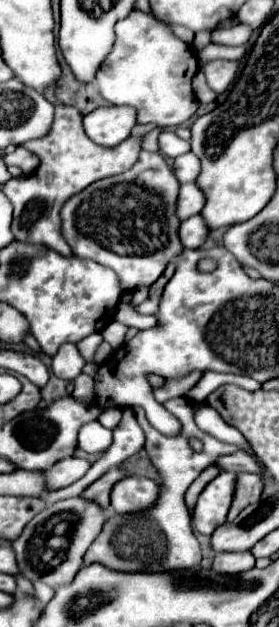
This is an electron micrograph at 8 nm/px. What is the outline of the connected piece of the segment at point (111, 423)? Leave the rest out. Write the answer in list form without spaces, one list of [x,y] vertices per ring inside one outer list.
[[[111,408],[111,410],[105,410],[105,412],[99,416],[99,422],[101,422],[105,428],[113,430],[113,428],[121,422],[121,418],[123,418],[123,410]]]

